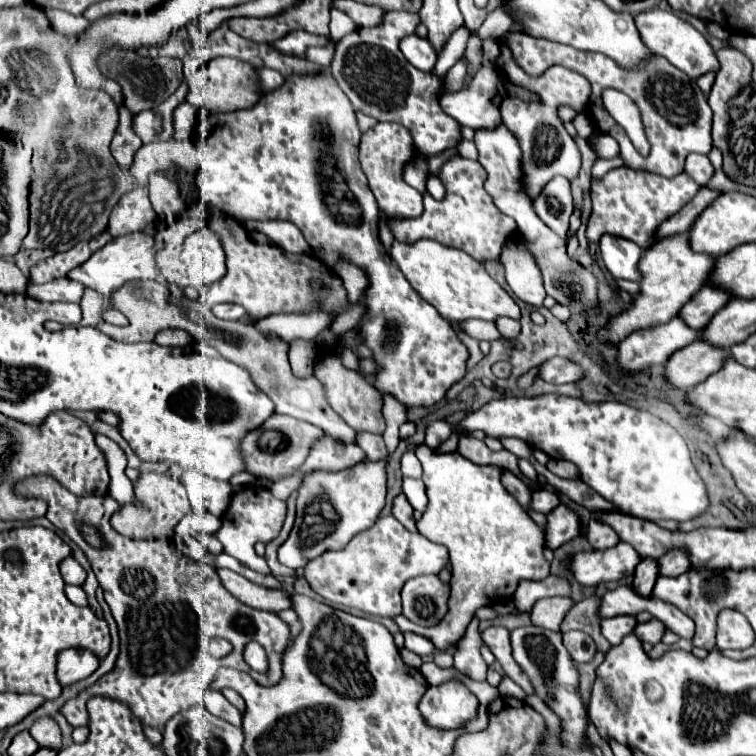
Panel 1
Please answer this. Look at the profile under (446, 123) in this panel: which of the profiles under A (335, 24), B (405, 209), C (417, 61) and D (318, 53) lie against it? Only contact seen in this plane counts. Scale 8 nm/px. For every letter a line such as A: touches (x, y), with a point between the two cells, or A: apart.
A: touches (347, 34)
B: touches (408, 130)
C: touches (407, 59)
D: touches (333, 54)

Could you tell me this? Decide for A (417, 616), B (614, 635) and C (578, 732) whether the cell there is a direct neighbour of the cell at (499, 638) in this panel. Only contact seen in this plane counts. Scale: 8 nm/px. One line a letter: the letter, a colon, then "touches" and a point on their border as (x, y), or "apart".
A: apart
B: apart
C: touches (518, 664)

